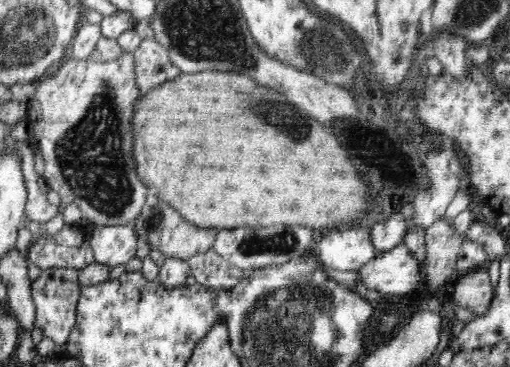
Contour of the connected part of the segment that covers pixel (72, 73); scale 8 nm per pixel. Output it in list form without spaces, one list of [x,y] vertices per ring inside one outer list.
[[[122,52],[119,57],[109,61],[94,61],[92,58],[78,60],[67,56],[62,61],[62,66],[56,66],[50,75],[44,76],[35,84],[36,96],[27,103],[26,119],[28,121],[28,128],[30,128],[30,137],[38,142],[39,153],[43,156],[44,176],[49,187],[62,196],[62,202],[74,202],[82,211],[84,218],[90,219],[96,225],[120,226],[136,219],[136,216],[143,211],[146,194],[148,194],[148,186],[138,176],[136,162],[132,158],[132,150],[134,150],[134,142],[132,142],[132,116],[134,116],[135,104],[139,102],[142,93],[141,90],[138,90],[138,84],[136,84],[135,60],[132,52]]]

